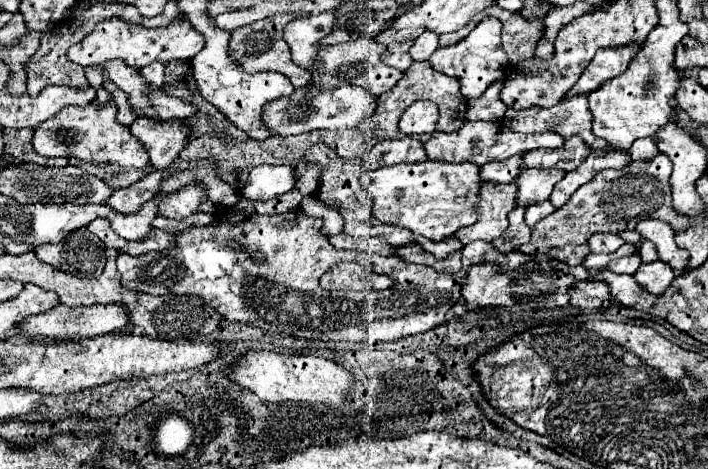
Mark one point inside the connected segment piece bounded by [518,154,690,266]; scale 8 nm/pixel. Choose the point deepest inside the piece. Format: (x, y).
(614, 200)

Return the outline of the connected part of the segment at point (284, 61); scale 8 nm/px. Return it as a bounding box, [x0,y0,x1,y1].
[230,14,312,88]

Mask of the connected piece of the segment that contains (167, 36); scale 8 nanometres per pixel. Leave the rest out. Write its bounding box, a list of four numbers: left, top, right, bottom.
[68,18,204,68]

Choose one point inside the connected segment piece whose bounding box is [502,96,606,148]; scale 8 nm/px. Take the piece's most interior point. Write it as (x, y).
(569, 117)

